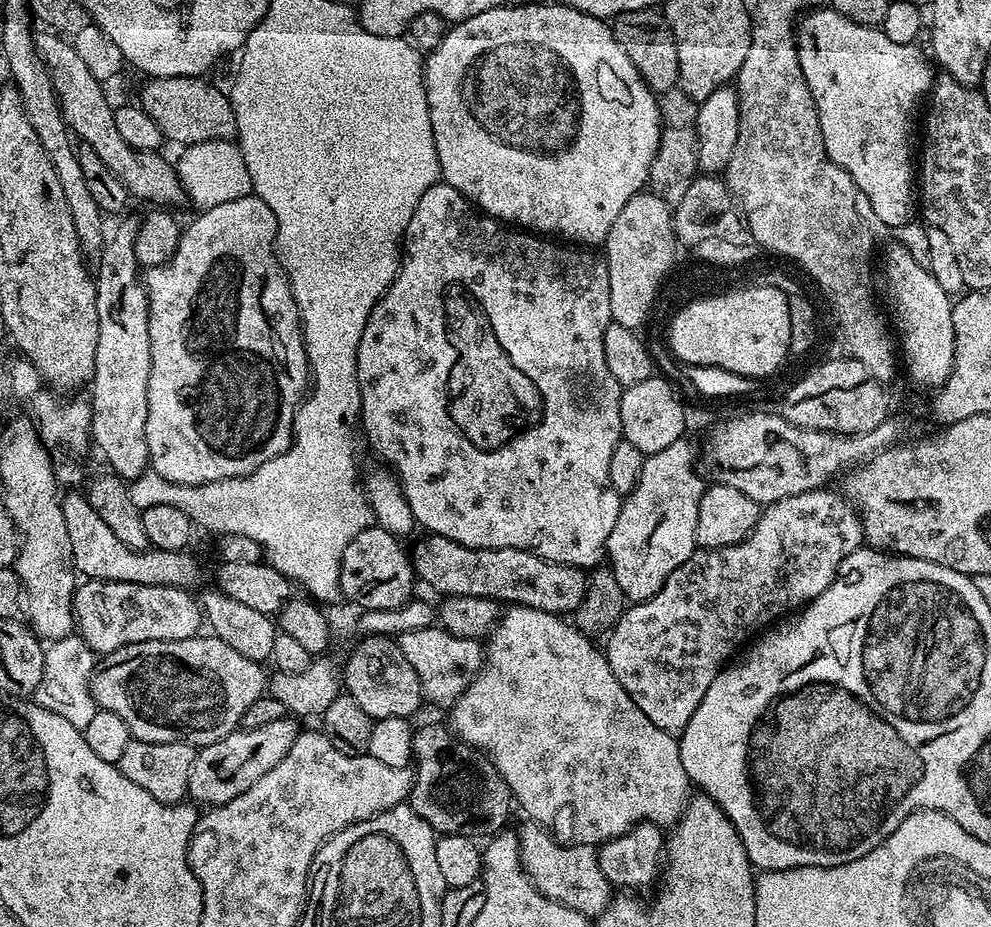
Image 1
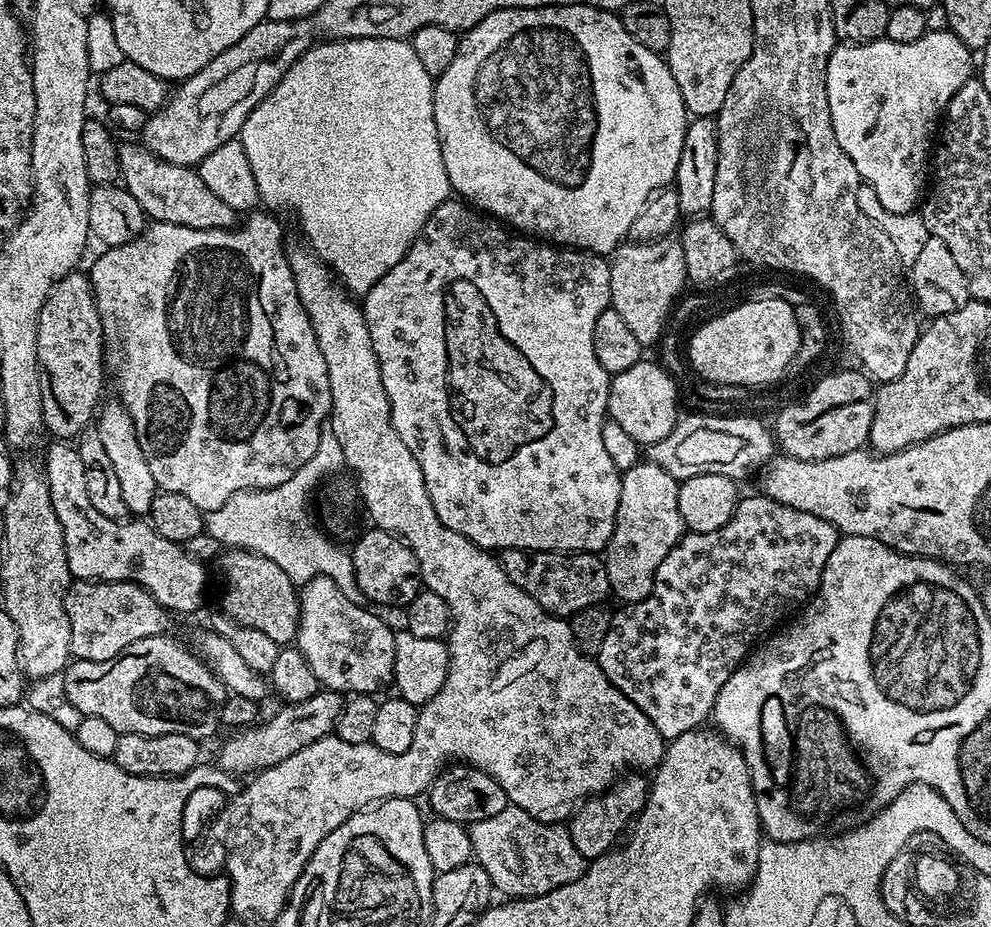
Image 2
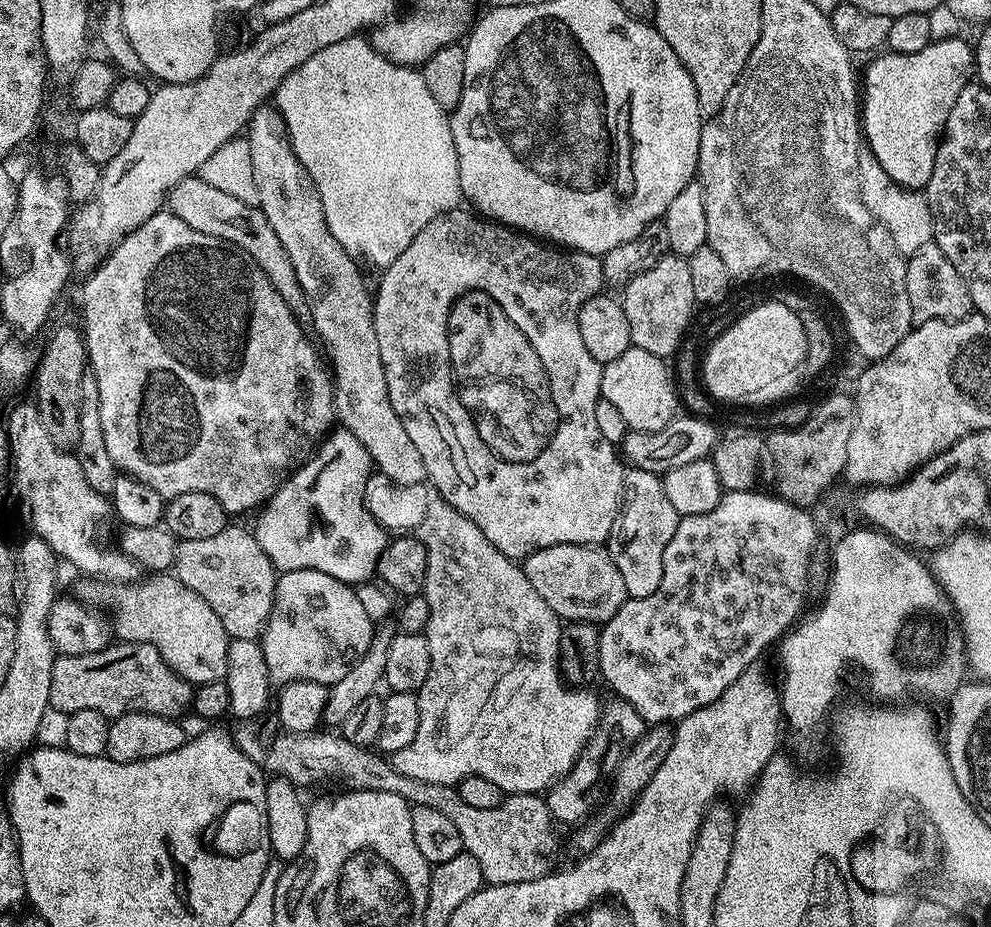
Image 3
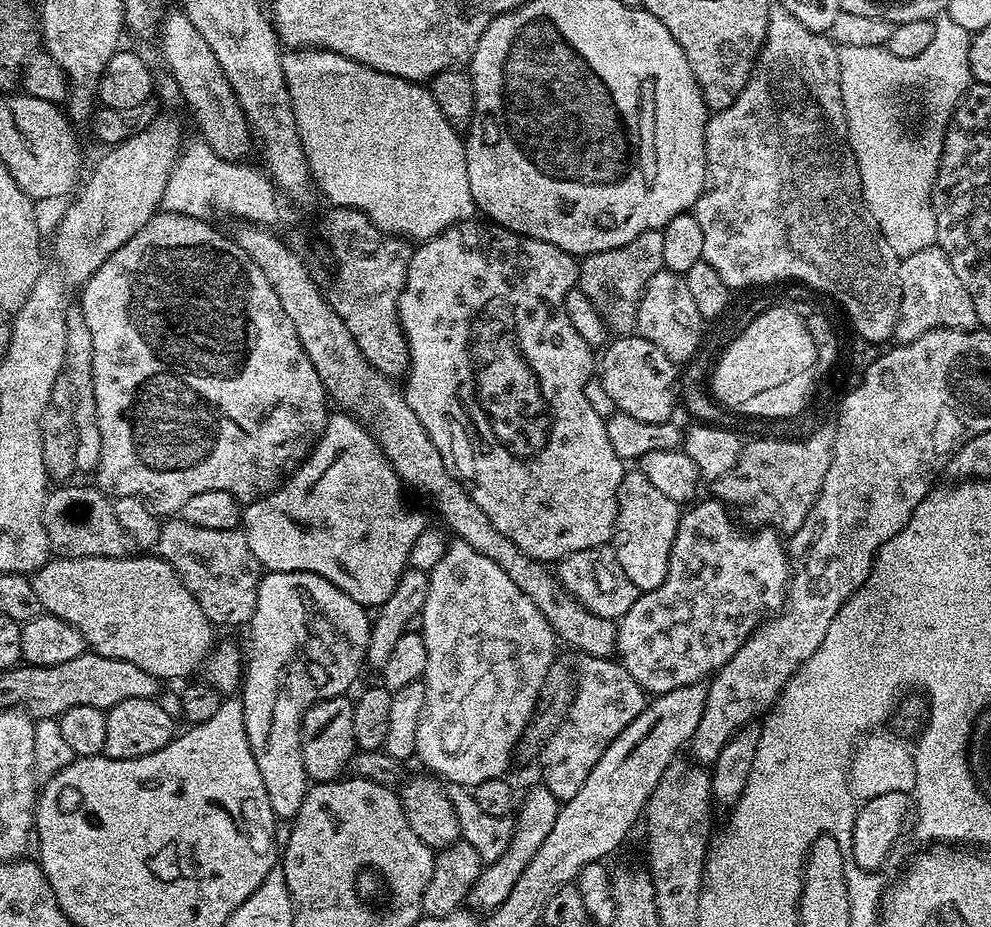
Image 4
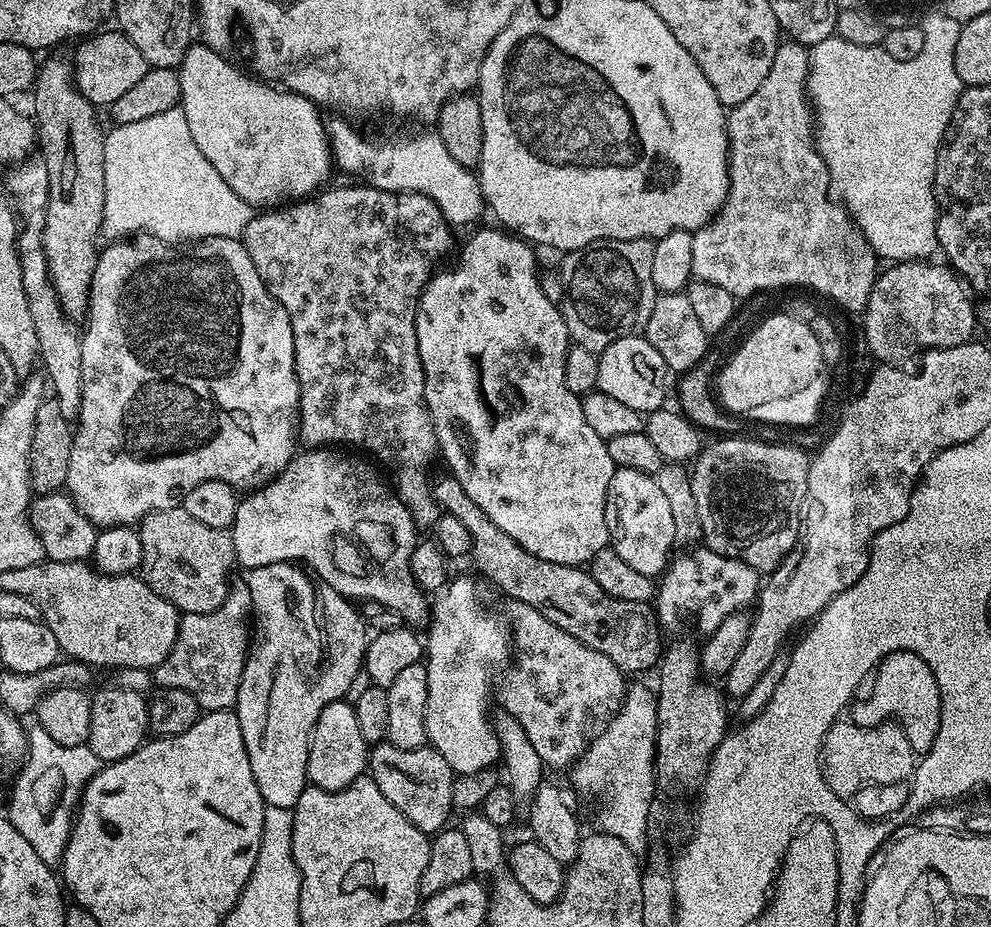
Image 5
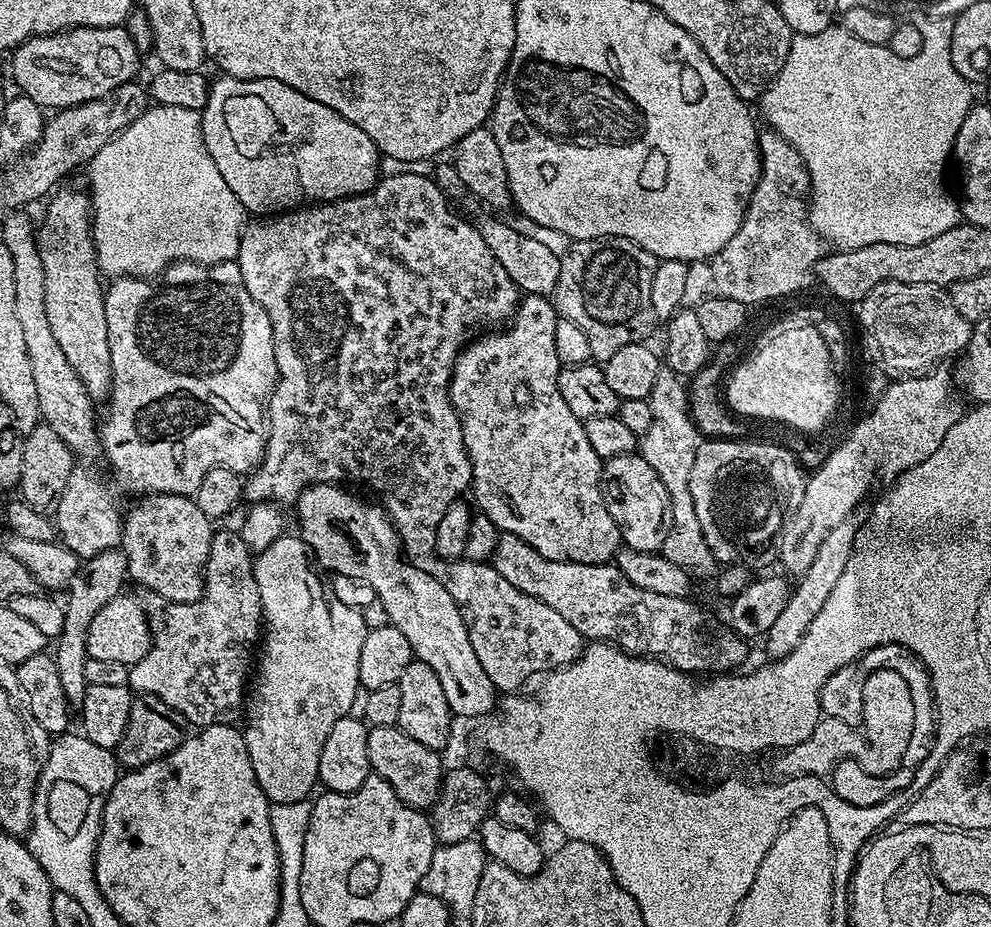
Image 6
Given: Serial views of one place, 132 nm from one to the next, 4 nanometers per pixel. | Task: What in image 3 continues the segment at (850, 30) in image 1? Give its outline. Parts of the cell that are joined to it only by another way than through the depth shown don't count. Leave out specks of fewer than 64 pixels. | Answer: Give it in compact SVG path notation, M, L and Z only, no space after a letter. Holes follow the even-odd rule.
M950 36L947 40L933 40L926 46L926 50L918 50L918 54L898 54L897 52L888 52L875 57L876 60L864 72L864 80L862 76L862 132L866 137L867 151L872 153L872 157L876 159L882 166L882 170L886 170L888 177L896 184L909 190L920 190L928 183L928 179L932 177L934 170L934 162L936 161L936 146L938 137L943 133L950 110L954 110L954 102L958 102L958 94L962 94L965 84L970 80L970 69L974 64L974 48L971 43L968 44L964 38L960 36Z

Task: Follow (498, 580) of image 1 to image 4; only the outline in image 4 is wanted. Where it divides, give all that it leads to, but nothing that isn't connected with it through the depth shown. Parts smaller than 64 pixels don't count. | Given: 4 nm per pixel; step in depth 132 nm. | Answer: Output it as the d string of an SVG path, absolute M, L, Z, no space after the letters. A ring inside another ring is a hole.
M611 543L600 544L596 548L578 550L574 554L565 556L555 565L554 575L565 588L590 614L598 614L598 618L619 621L620 617L634 606L637 590L634 582L626 578L622 565L618 563L618 554L613 550Z

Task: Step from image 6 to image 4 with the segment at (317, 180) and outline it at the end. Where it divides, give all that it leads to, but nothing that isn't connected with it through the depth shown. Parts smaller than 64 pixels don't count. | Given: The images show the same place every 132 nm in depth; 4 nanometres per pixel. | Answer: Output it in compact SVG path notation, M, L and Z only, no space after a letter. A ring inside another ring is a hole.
M176 10L174 14L165 15L162 31L159 33L160 48L164 51L164 60L172 71L171 83L180 91L183 103L188 103L192 116L196 119L196 128L203 139L223 160L237 162L245 159L247 152L254 148L254 137L248 126L240 104L236 101L230 82L226 82L226 74L222 74L222 66L218 66L218 58L214 58L214 50L204 44L202 34L185 17Z

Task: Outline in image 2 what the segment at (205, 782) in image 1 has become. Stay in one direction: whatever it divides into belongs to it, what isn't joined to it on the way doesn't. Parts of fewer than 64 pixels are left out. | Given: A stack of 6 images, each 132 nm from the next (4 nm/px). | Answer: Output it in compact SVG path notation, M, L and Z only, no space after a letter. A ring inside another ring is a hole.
M325 691L321 704L316 696L306 698L306 702L285 703L268 721L257 723L251 728L236 730L220 748L219 767L229 774L248 772L259 774L264 769L290 758L290 754L298 754L298 750L306 750L310 742L318 742L322 738L333 735L338 714L342 714L345 697L338 692Z

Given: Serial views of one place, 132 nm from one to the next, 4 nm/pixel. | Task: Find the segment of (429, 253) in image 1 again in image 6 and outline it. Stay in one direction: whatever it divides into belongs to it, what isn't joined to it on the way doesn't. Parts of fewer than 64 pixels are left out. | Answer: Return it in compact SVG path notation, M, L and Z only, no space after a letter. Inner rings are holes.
M525 295L521 299L515 316L510 326L503 330L496 330L493 336L481 335L473 339L461 351L456 358L456 365L452 368L452 381L448 384L448 394L452 398L452 405L460 419L462 434L464 435L464 449L468 452L470 466L472 467L472 483L470 485L471 495L476 495L475 507L483 515L490 518L501 532L513 532L522 542L534 546L538 554L555 560L569 560L579 564L606 564L615 557L622 547L620 538L620 527L614 522L610 510L606 510L606 502L600 493L602 483L602 461L594 449L590 447L590 438L586 438L584 421L579 420L566 406L562 394L558 394L558 374L561 370L558 350L554 350L554 326L558 319L555 303L547 296Z

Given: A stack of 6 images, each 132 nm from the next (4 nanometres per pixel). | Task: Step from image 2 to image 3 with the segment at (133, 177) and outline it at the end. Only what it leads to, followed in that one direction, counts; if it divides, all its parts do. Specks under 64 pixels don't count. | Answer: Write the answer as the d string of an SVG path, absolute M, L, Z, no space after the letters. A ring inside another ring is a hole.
M195 175L188 176L182 182L178 182L178 186L169 190L166 208L178 218L182 218L182 222L186 222L188 226L194 226L194 230L202 230L202 234L210 234L243 252L264 271L266 278L270 278L278 294L282 294L282 302L290 306L297 318L309 315L308 301L304 299L304 291L294 274L290 254L286 254L282 242L278 242L278 234L274 234L274 226L270 226L266 214L260 211L257 205L241 202L240 199L225 194L224 191L201 180L199 175Z

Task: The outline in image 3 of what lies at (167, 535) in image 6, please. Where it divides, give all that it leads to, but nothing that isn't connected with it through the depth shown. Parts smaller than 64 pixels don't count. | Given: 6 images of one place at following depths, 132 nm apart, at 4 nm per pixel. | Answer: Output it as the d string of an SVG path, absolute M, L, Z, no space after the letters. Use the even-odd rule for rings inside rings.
M229 526L222 534L214 534L214 538L179 541L174 575L218 614L229 637L256 640L263 633L272 613L272 592L276 588L278 569L266 558L249 529L247 532L244 528Z

